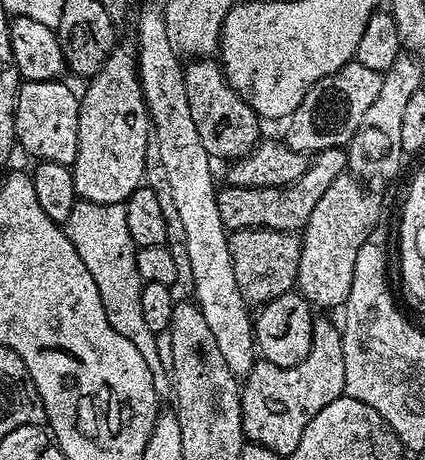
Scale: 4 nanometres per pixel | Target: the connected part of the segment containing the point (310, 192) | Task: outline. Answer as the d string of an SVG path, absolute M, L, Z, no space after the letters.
M316 157L311 160L308 172L288 187L234 187L221 186L216 192L218 214L229 232L241 231L247 227L265 227L271 231L299 232L310 221L314 205L322 198L322 193L330 189L330 184L345 174L343 158Z

